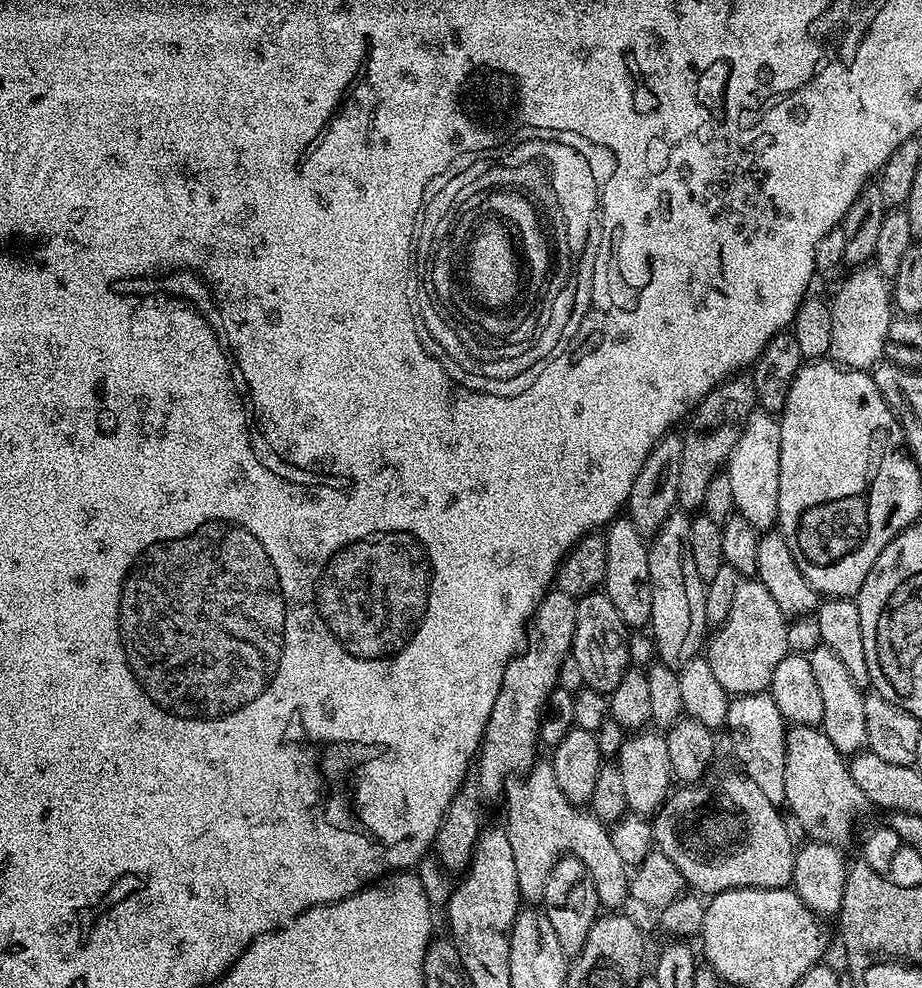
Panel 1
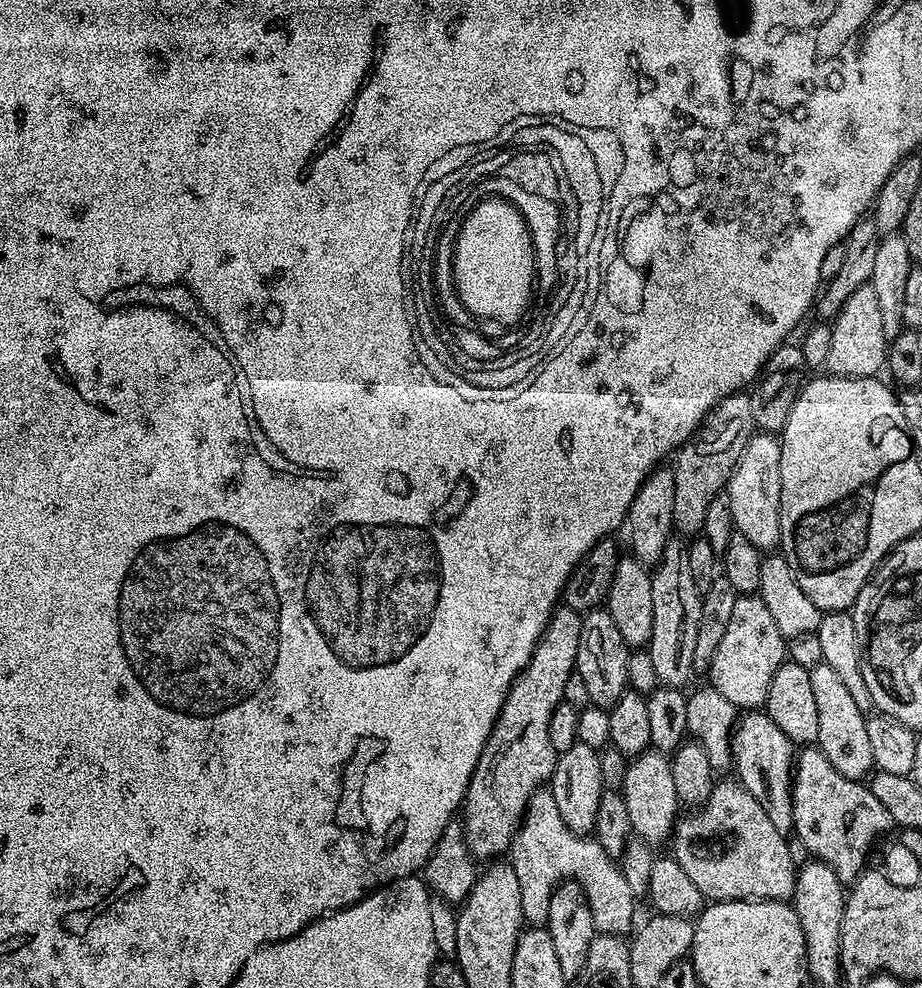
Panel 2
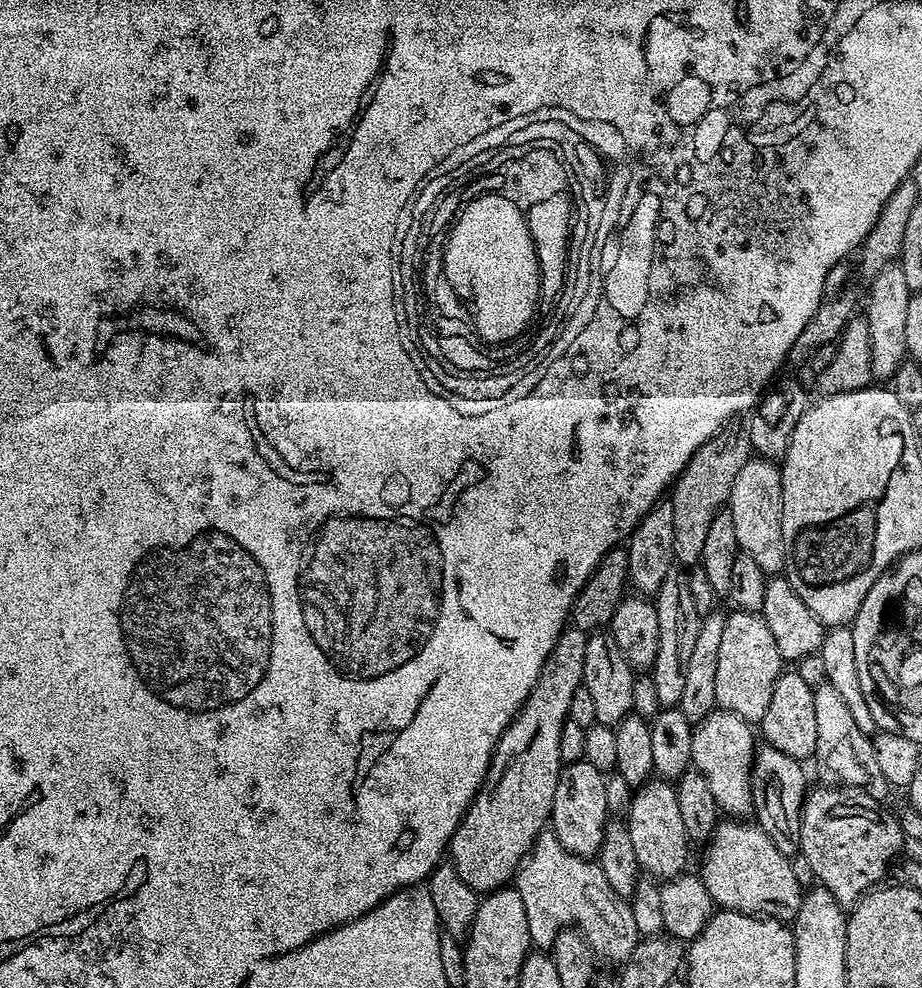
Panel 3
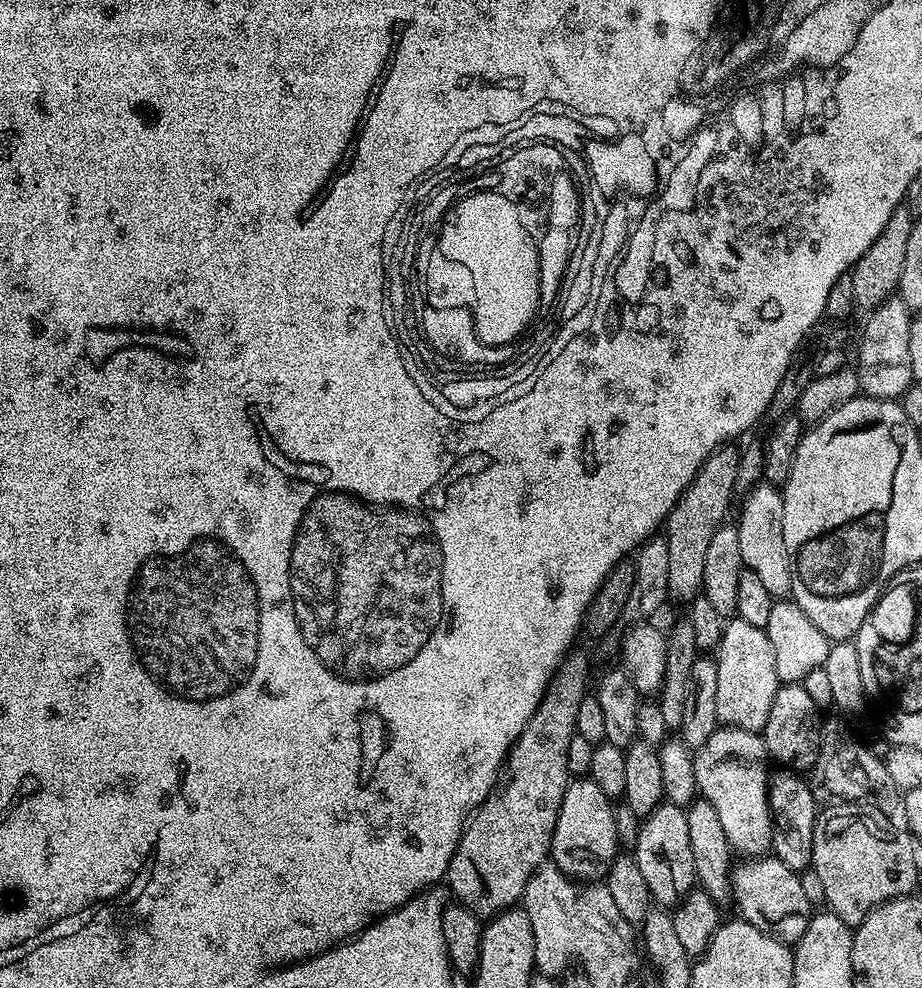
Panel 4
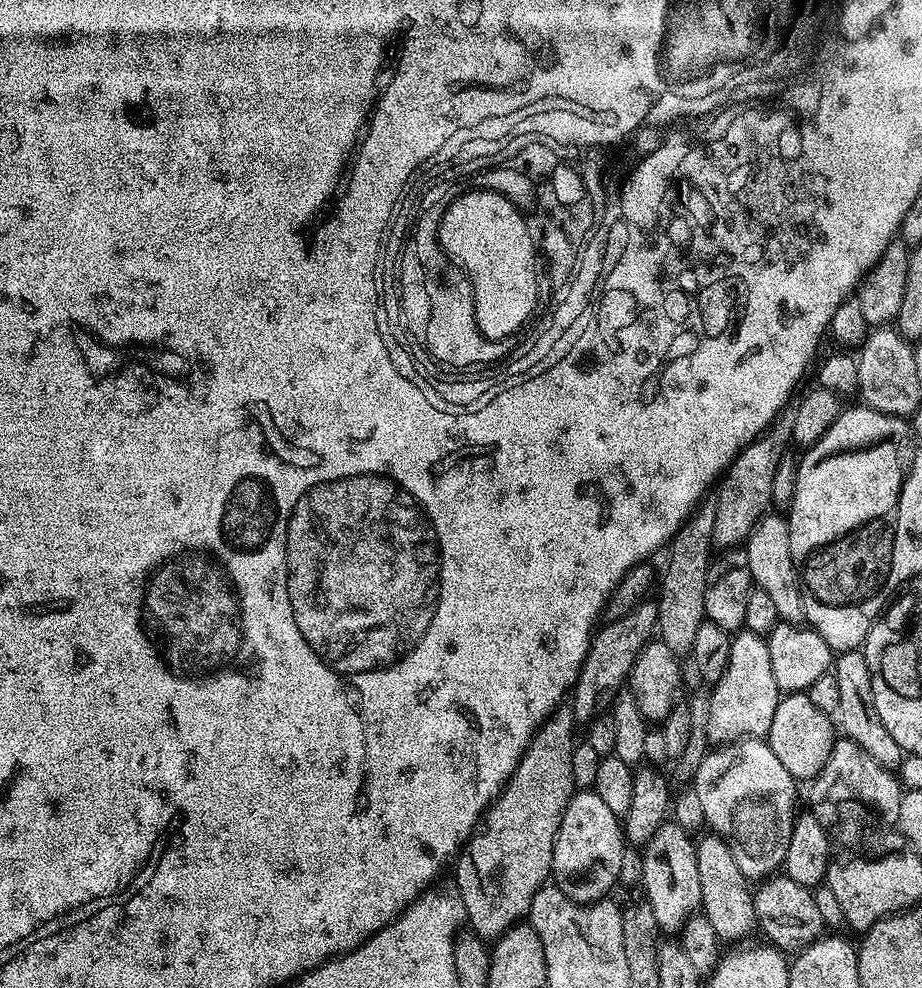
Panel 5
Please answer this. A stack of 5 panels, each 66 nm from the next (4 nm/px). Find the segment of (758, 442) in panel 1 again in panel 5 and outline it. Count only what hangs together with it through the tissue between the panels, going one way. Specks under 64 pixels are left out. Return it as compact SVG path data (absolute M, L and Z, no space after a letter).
M761 515L752 527L746 541L748 548L748 560L746 567L751 576L751 583L757 588L766 590L770 599L774 601L774 610L781 621L790 624L800 624L804 620L804 607L800 597L800 581L792 555L790 554L790 534L788 522L783 515Z

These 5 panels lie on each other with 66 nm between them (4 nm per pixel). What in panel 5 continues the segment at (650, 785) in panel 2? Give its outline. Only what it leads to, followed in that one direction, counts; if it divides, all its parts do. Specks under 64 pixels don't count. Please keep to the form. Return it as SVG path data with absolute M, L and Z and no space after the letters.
M665 822L642 845L642 874L639 883L644 886L643 899L654 910L661 933L679 933L680 927L701 907L702 886L698 886L696 845L689 829L674 822Z

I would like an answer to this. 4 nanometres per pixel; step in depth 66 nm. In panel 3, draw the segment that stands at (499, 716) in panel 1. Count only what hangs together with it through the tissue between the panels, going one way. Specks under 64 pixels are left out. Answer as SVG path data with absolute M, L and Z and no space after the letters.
M575 626L565 627L560 633L554 650L546 658L538 674L538 682L534 682L526 702L516 711L512 723L496 743L492 765L484 775L483 787L476 793L472 804L464 812L464 819L452 835L450 863L458 870L458 878L462 878L462 882L466 882L466 886L470 886L478 894L495 892L497 888L505 887L515 877L521 860L528 855L540 833L545 831L546 825L551 821L554 790L558 790L562 767L558 754L558 738L564 721L568 719L570 698L574 698L574 690L582 686L588 637L589 633Z

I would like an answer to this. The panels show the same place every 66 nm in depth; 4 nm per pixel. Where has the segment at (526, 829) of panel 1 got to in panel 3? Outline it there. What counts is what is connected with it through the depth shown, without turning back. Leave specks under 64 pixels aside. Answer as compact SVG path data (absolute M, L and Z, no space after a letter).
M551 830L541 832L521 860L514 886L518 894L522 894L522 902L526 902L526 926L537 949L551 949L557 934L573 927L584 935L599 959L601 956L620 966L642 939L638 926L634 926L631 903L613 890L599 863L592 858L575 856Z

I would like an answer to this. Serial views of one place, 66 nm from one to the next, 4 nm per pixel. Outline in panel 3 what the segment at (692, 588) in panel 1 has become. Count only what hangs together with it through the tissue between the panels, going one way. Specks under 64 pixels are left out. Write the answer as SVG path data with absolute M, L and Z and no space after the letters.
M676 570L668 575L666 582L662 582L662 586L656 591L654 603L658 614L658 654L652 663L650 675L658 690L658 702L661 706L676 706L679 705L685 689L686 670L689 669L690 654L698 639L702 618L694 606L688 576L679 576L679 571Z

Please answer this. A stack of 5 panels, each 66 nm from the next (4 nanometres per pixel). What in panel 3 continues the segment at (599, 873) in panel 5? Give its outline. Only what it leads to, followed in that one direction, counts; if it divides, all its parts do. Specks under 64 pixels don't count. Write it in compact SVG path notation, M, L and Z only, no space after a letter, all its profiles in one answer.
M586 759L564 764L560 769L558 790L554 790L550 828L564 847L575 856L595 857L602 846L604 826L610 819L606 804L605 777L601 769L595 768Z

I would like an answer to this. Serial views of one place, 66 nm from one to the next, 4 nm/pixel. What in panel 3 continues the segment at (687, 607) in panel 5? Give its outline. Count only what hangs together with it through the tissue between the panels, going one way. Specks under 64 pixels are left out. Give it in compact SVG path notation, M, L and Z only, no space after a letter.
M733 426L711 436L686 462L686 466L676 477L676 483L670 489L670 499L674 506L674 554L679 563L696 566L701 563L706 534L710 524L721 509L727 505L738 478L738 470L746 466L753 455L752 443L748 440L747 431L740 432Z

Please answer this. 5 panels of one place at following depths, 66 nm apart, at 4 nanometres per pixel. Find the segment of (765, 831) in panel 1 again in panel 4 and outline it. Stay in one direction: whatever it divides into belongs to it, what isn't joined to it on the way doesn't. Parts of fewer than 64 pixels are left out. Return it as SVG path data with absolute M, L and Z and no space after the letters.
M775 854L748 858L743 862L745 864L737 863L732 869L730 893L740 911L737 912L739 919L771 932L789 946L795 945L806 932L806 926L814 915L814 906L806 900L797 873L791 872Z

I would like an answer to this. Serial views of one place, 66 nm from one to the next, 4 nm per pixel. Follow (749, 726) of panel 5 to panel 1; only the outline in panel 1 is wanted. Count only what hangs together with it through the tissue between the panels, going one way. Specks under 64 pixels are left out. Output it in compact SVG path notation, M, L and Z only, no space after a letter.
M755 578L739 581L730 614L723 624L711 633L706 644L706 659L714 678L733 697L768 692L772 686L774 669L784 656L789 655L786 646L786 617L778 610L766 586Z

